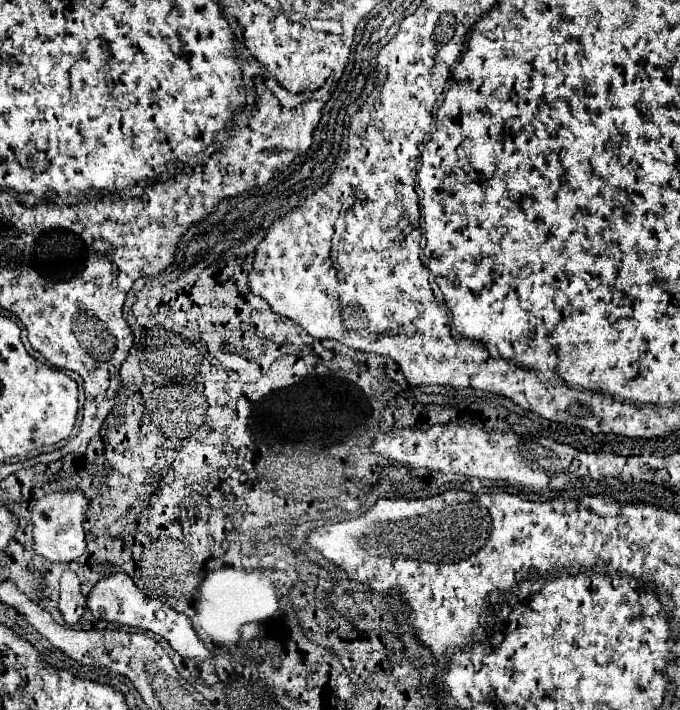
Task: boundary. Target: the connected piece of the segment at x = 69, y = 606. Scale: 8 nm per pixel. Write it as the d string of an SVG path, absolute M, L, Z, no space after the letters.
M65 570L61 576L59 610L61 610L67 624L75 624L83 616L83 612L87 610L85 596L81 594L81 588L79 588L79 578L73 570Z

